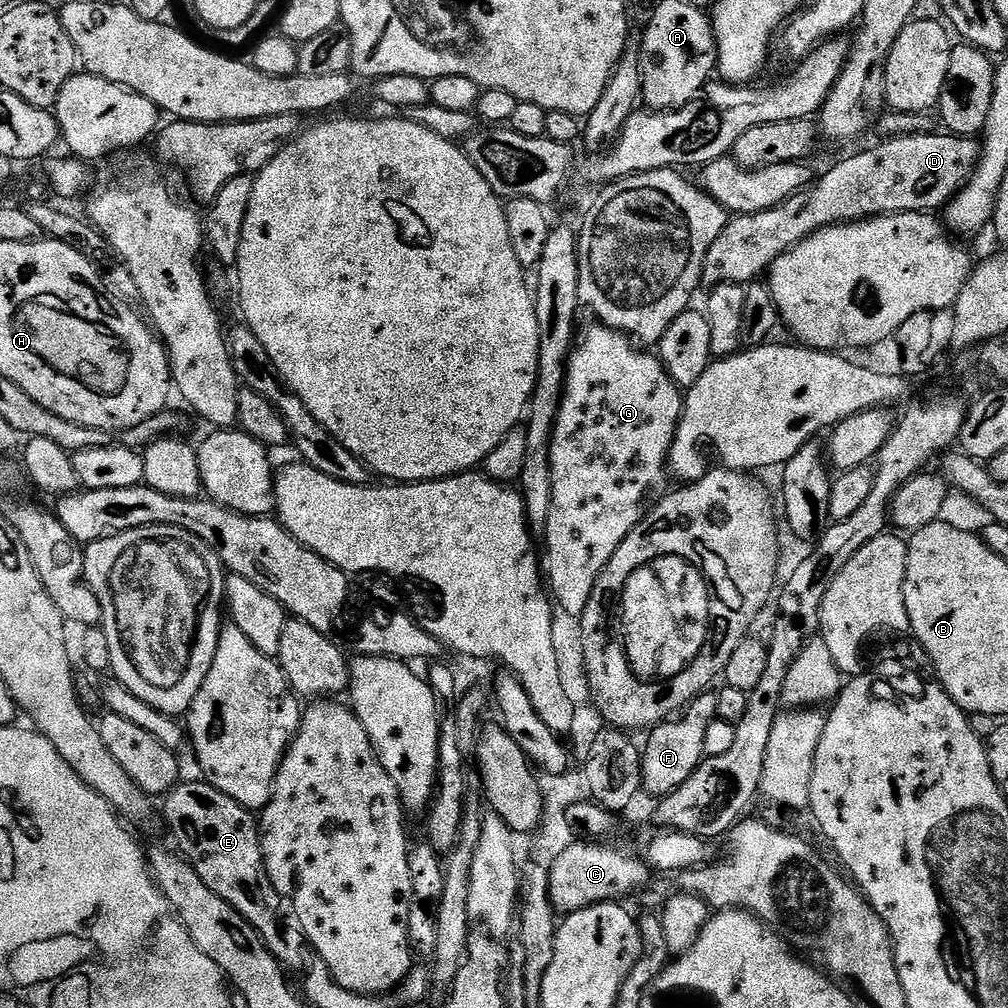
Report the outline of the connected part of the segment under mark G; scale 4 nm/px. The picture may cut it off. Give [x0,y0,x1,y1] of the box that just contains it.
[542,322,684,618]

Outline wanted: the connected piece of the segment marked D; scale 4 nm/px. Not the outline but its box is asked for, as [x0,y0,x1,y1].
[703,135,980,286]

